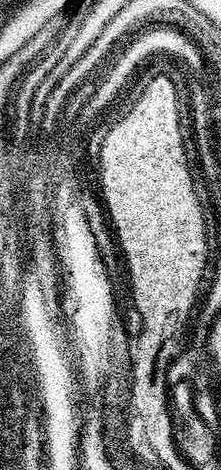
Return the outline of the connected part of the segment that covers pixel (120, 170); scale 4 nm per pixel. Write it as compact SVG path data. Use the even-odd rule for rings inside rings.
M158 72L149 83L141 90L141 95L137 98L137 103L133 107L126 109L121 115L121 124L113 129L111 140L105 142L105 192L111 199L114 217L121 226L121 234L124 239L124 246L129 250L129 258L135 265L135 280L137 281L137 299L143 303L143 313L145 313L145 339L138 342L138 347L133 354L133 360L137 364L137 386L161 386L161 378L157 378L157 370L169 372L169 367L174 361L173 349L177 346L177 341L181 338L181 333L186 333L190 325L191 317L187 315L187 305L199 298L197 289L201 286L201 277L205 274L205 214L201 211L201 202L197 199L197 194L193 191L193 174L189 171L191 158L185 155L185 138L181 135L181 110L177 107L178 83L164 72Z

